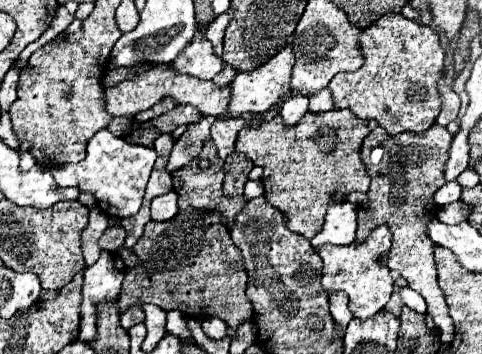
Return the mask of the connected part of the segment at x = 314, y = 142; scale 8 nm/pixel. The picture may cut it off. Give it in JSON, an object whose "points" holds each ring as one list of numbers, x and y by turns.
{"points":[[331,110,323,114,307,112,303,120,293,128,285,128,279,116,259,124,257,128,255,126,243,128,237,138,237,150,245,152,253,160,253,164,259,164,265,170,261,178,265,188,265,198,269,200,269,204,273,204,287,216,289,230,303,236,303,234,321,232,329,204,345,202,351,192,367,192,369,176,359,158,361,142,367,134,369,134,367,122,363,122,349,110]]}

